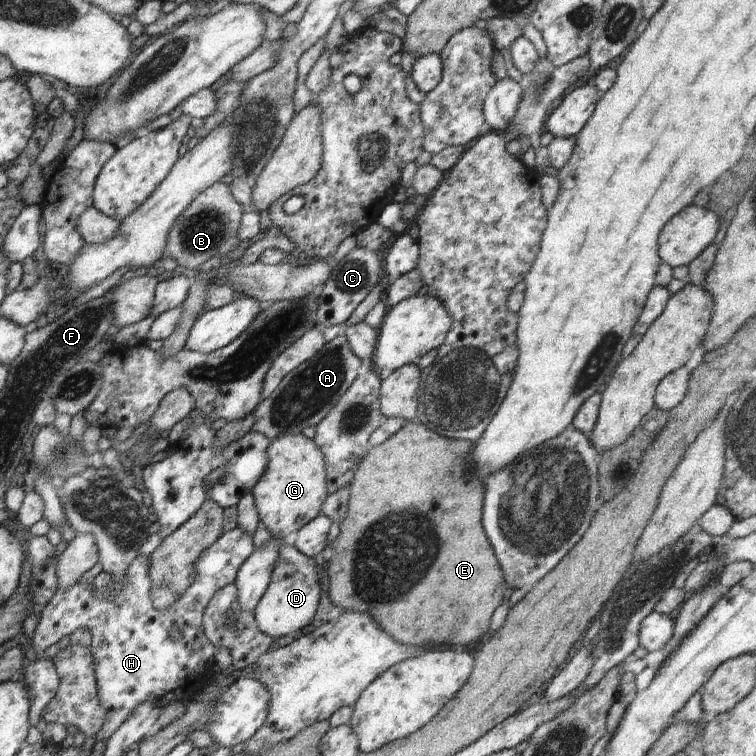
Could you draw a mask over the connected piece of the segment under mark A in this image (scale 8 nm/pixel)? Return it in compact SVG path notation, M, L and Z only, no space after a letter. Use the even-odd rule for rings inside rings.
M339 334L324 344L324 348L316 356L294 368L268 398L259 402L254 410L254 426L251 430L264 434L272 441L285 433L302 433L304 428L316 426L322 418L330 414L330 410L350 388L363 363L350 350L346 336Z

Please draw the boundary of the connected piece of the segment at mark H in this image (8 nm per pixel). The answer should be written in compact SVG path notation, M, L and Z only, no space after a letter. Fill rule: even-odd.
M238 526L223 533L196 560L196 578L192 586L166 610L158 610L152 604L148 555L140 554L134 558L126 570L124 586L115 583L112 576L101 572L94 580L96 594L86 590L79 582L74 582L66 589L57 588L41 612L35 632L29 636L36 660L27 661L20 675L29 689L28 724L31 727L41 727L42 711L56 696L60 684L52 659L44 658L42 652L74 630L88 630L92 634L91 650L98 700L106 710L106 722L95 736L98 740L106 740L116 733L128 720L128 716L134 714L132 710L142 702L153 702L161 708L176 700L194 700L200 690L212 683L211 674L215 671L214 655L217 652L204 636L204 610L216 591L235 582L238 569L254 550L252 538L253 534L244 532L244 528ZM172 628L178 628L182 638L172 640Z

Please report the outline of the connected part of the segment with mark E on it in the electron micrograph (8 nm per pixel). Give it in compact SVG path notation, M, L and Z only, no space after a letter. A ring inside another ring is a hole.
M420 422L408 423L396 434L388 437L382 444L376 445L368 451L364 460L358 465L350 488L350 512L344 521L339 524L340 532L332 542L331 553L333 556L328 560L330 591L329 596L331 602L336 606L342 606L343 610L362 611L364 614L371 616L372 620L386 633L400 644L412 646L428 646L431 648L454 646L468 646L476 640L481 640L482 636L490 630L490 620L492 620L492 612L496 612L496 608L503 603L504 593L507 592L508 584L504 580L504 573L496 555L494 548L490 546L490 541L482 528L482 509L483 509L483 492L485 486L483 479L474 470L474 464L470 462L469 455L466 451L473 447L472 442L450 439L436 434L430 428L426 428ZM388 516L408 516L408 520L412 520L414 526L372 526L372 524L382 524Z

